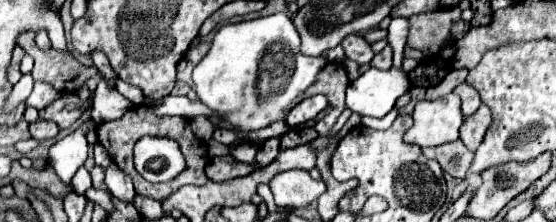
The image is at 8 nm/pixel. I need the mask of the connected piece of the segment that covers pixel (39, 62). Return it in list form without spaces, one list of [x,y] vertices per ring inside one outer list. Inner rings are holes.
[[[28,30],[16,38],[16,44],[26,50],[34,58],[34,70],[32,76],[34,80],[42,80],[52,84],[58,92],[72,92],[80,90],[86,80],[98,74],[94,66],[84,66],[76,58],[72,58],[70,52],[62,50],[40,50],[36,46],[36,32]]]

